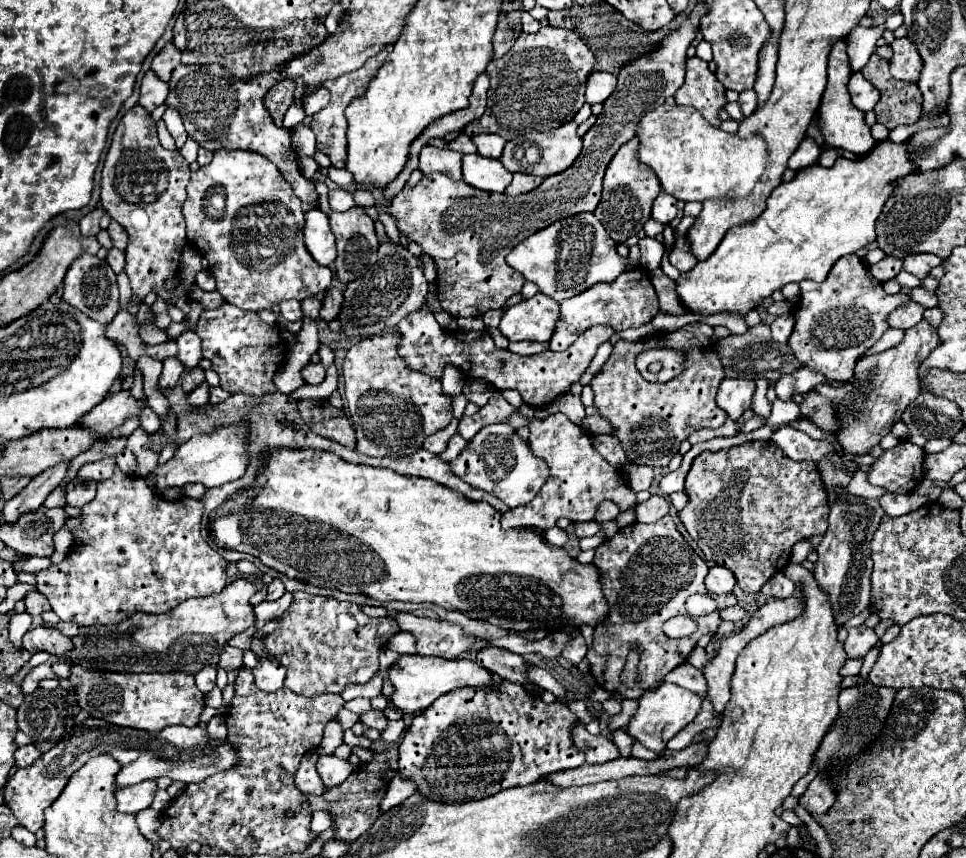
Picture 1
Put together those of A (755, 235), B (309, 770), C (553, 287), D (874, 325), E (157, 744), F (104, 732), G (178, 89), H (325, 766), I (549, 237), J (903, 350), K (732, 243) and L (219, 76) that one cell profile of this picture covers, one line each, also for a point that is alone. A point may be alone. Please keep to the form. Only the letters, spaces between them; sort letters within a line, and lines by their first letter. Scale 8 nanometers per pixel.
A K
B
C I
D
E F
G L
H
J

